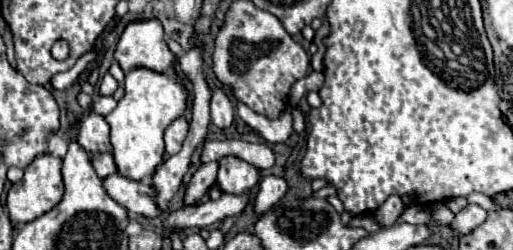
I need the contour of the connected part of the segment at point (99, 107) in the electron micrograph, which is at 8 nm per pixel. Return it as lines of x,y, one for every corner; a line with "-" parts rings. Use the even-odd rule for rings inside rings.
99,97
99,99
95,101
93,113
99,113
99,115
107,115
107,113
111,113
115,107
117,107
117,101
115,101
113,97

